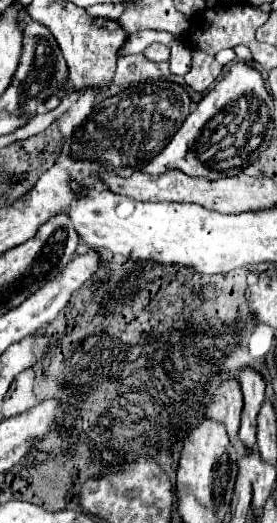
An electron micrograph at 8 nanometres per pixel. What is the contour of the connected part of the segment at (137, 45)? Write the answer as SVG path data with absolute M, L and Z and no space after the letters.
M139 31L139 33L127 37L125 45L117 51L117 55L123 57L123 55L129 55L129 53L141 53L141 51L145 51L151 43L163 43L163 45L167 45L167 47L173 47L175 41L177 41L177 39L175 39L171 33L167 33L167 31Z

